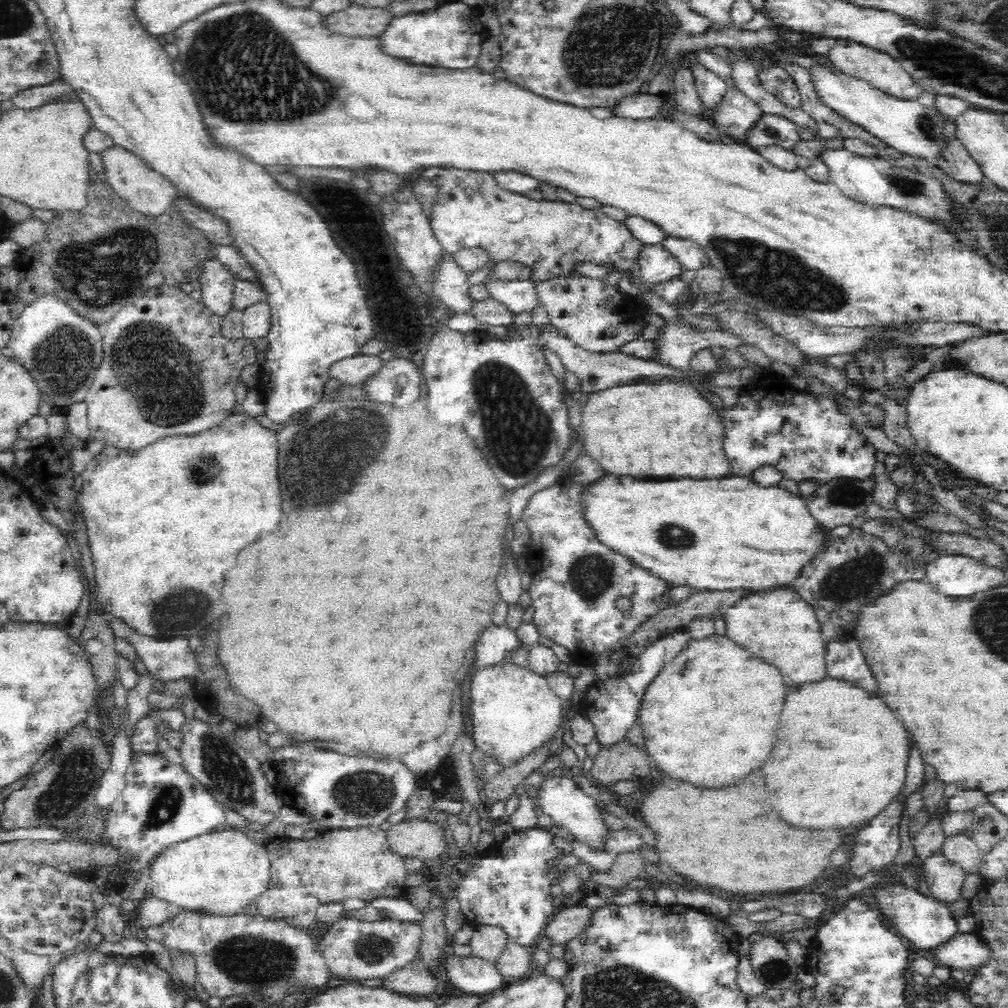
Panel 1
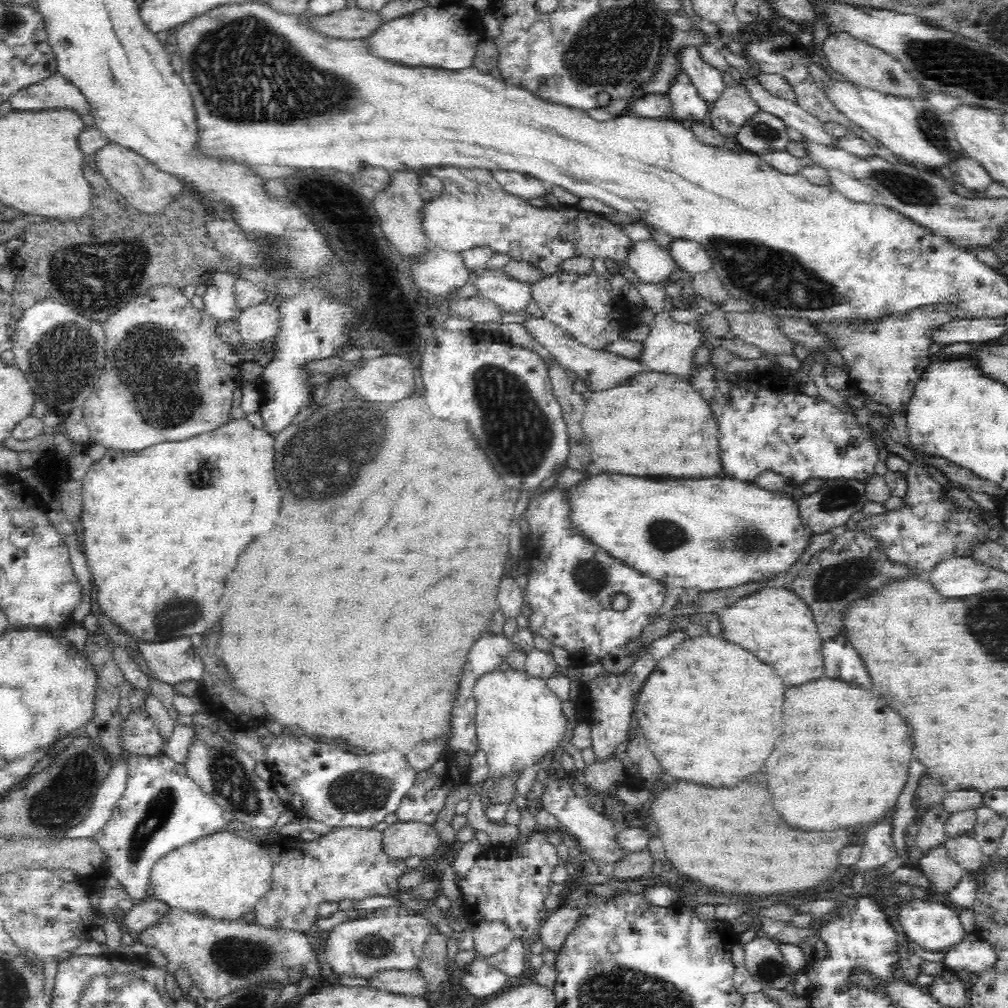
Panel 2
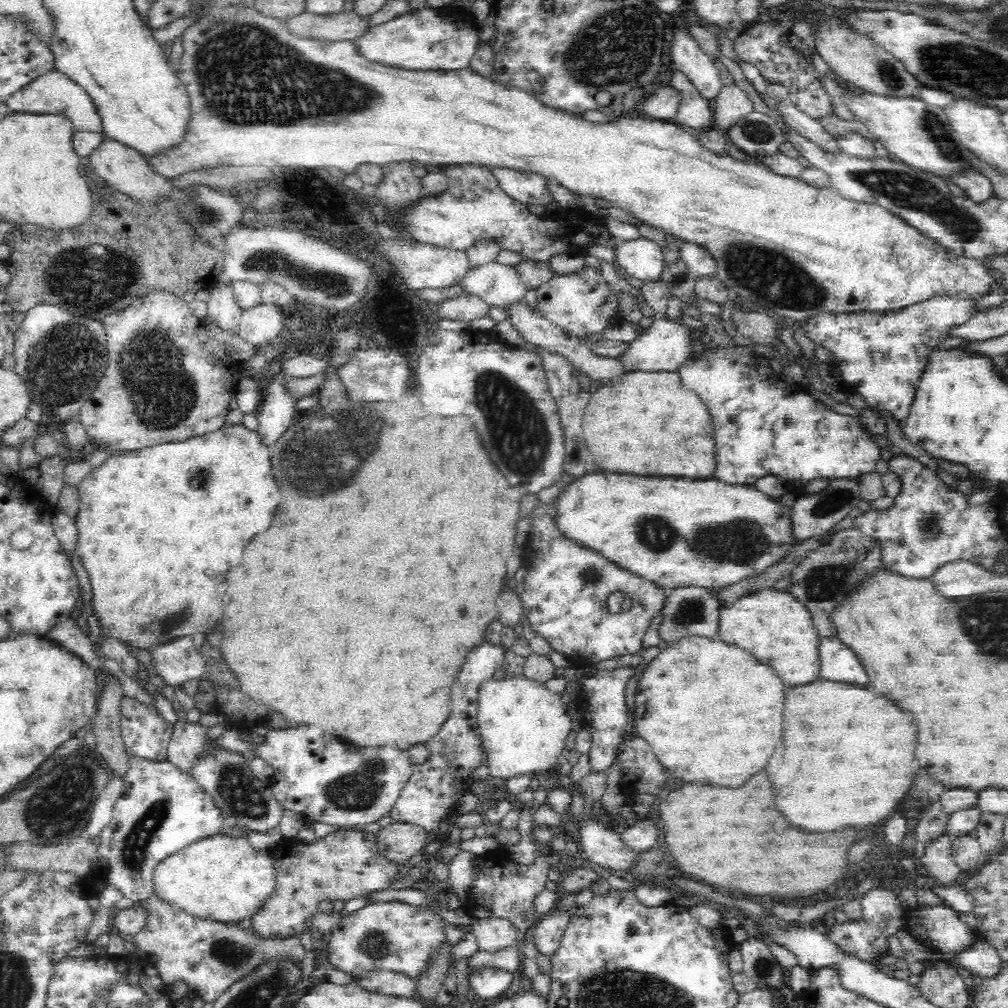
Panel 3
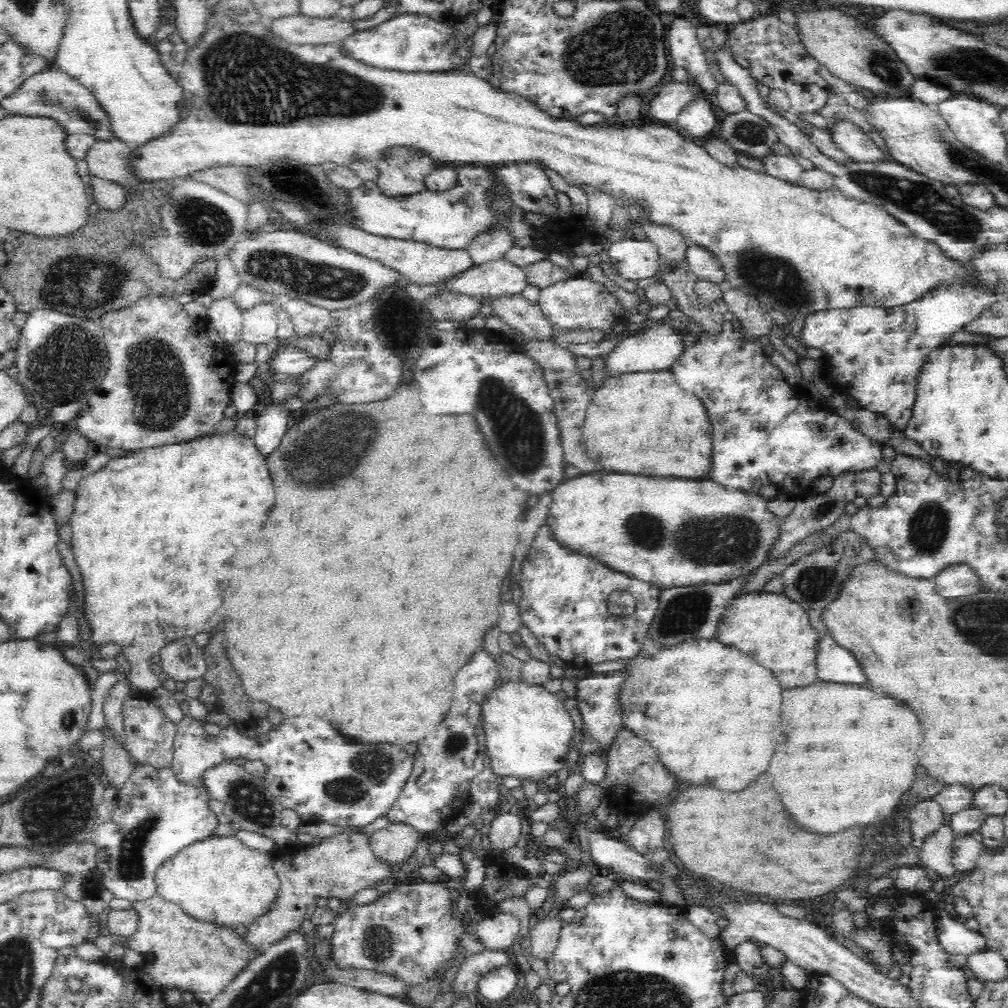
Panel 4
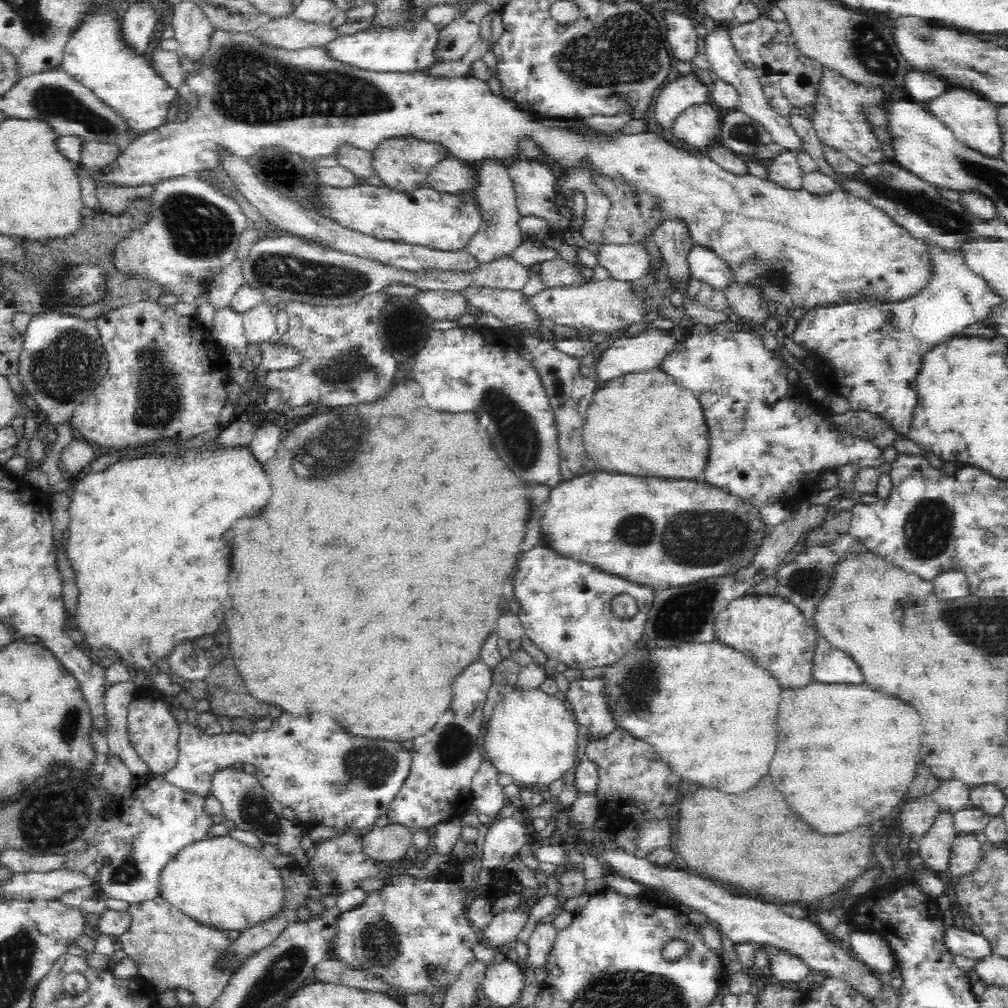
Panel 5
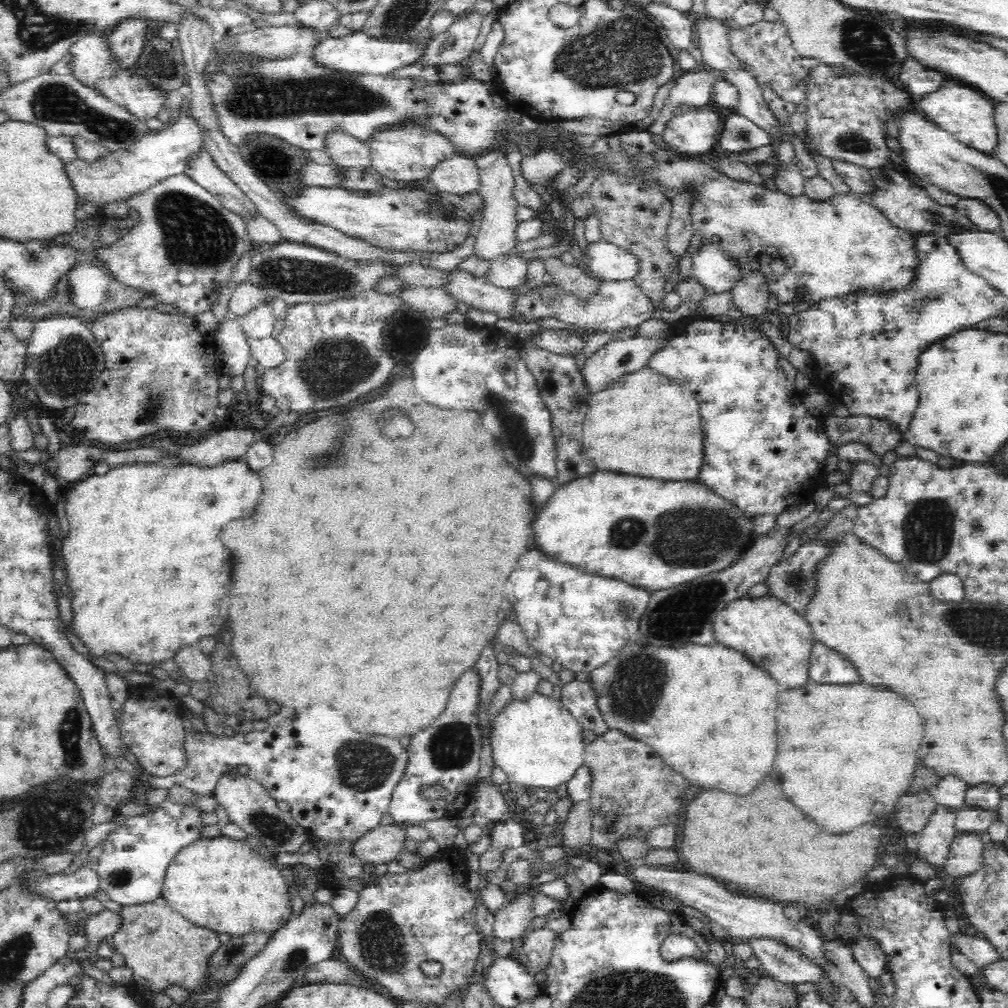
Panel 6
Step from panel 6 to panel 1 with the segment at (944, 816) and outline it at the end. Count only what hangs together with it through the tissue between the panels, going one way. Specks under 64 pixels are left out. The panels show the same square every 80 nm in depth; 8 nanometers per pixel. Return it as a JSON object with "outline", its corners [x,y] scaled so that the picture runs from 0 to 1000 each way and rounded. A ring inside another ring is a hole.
{"outline":[[[929,845],[919,855],[915,855],[917,875],[923,882],[923,890],[942,899],[954,891],[954,881],[958,866],[952,859],[941,855],[936,847]]]}

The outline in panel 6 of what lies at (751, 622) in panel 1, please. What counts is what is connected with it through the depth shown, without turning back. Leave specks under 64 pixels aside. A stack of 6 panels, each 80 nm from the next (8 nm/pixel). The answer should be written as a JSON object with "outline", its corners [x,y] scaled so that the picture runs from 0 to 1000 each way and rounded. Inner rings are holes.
{"outline":[[[764,590],[733,593],[722,598],[707,617],[708,633],[716,641],[742,649],[750,661],[762,665],[774,679],[774,685],[792,683],[804,677],[804,652],[809,639],[804,618],[786,601]]]}

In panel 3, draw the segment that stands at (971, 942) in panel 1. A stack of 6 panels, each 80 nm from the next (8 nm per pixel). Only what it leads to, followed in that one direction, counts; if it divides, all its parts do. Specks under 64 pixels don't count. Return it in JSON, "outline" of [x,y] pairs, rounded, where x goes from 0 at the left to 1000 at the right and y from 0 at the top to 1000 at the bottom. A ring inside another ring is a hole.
{"outline":[[[968,932],[962,938],[948,945],[943,958],[947,961],[954,958],[970,971],[987,967],[992,962],[993,952],[991,944],[984,938]]]}

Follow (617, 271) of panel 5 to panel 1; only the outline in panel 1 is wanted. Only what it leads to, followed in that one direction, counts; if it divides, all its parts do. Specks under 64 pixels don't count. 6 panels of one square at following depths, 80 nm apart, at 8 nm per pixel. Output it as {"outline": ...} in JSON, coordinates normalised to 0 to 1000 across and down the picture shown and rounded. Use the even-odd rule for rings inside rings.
{"outline":[[[657,241],[640,243],[635,250],[633,268],[641,283],[659,281],[674,276],[677,265]]]}

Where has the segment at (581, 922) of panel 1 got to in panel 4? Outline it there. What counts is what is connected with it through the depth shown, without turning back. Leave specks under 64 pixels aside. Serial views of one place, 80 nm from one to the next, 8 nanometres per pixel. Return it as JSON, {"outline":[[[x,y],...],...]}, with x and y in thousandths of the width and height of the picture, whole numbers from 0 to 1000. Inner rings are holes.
{"outline":[[[556,909],[536,910],[528,923],[525,923],[528,949],[542,952],[550,946],[560,915]]]}

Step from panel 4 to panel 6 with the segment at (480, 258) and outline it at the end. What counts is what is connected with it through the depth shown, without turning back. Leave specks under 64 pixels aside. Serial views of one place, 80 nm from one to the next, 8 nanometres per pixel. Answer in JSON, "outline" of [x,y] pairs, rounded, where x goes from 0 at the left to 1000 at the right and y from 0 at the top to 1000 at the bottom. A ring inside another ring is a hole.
{"outline":[[[501,151],[484,152],[480,155],[474,155],[471,162],[475,171],[475,186],[471,188],[477,198],[476,228],[470,234],[470,254],[478,258],[488,260],[493,256],[510,251],[510,246],[514,242],[512,236],[512,224],[515,222],[512,215],[512,206],[514,199],[510,194],[510,185],[512,179],[508,174],[508,168],[503,160]]]}

